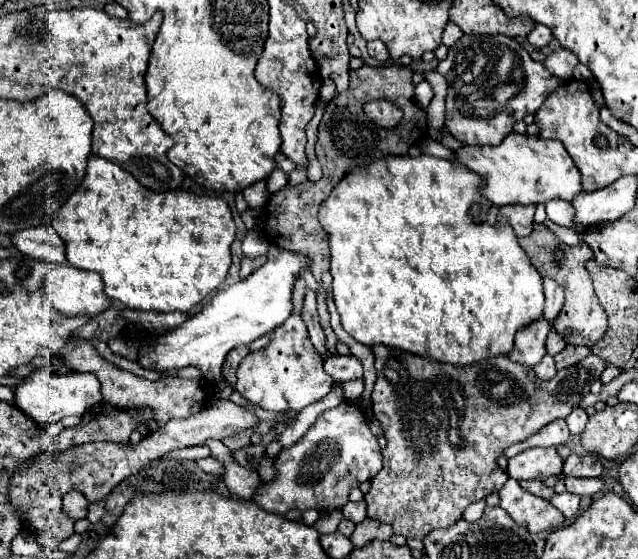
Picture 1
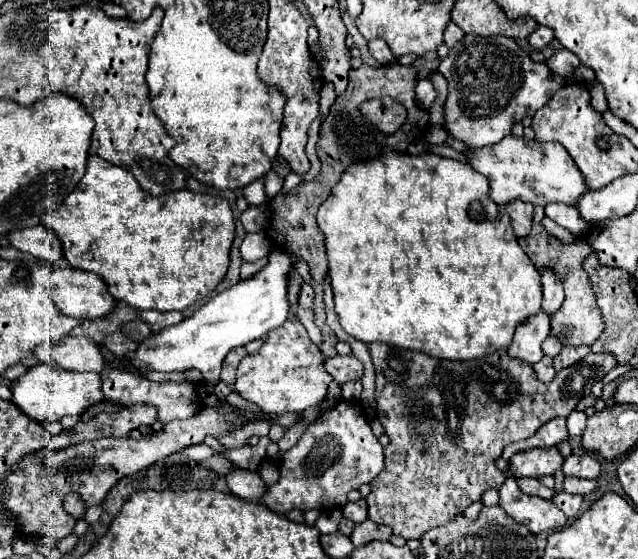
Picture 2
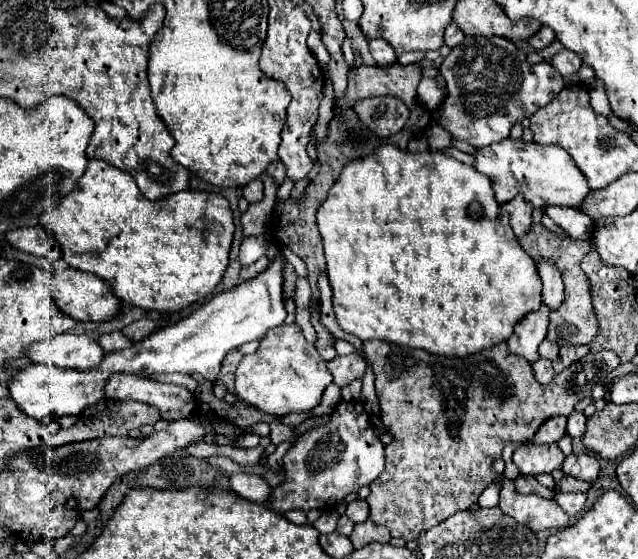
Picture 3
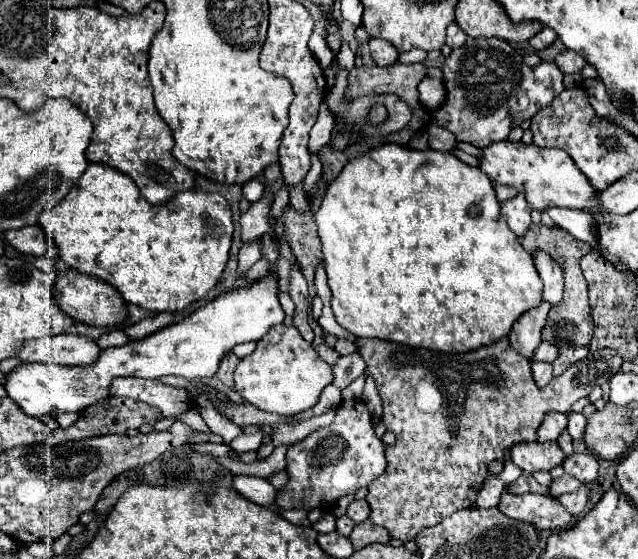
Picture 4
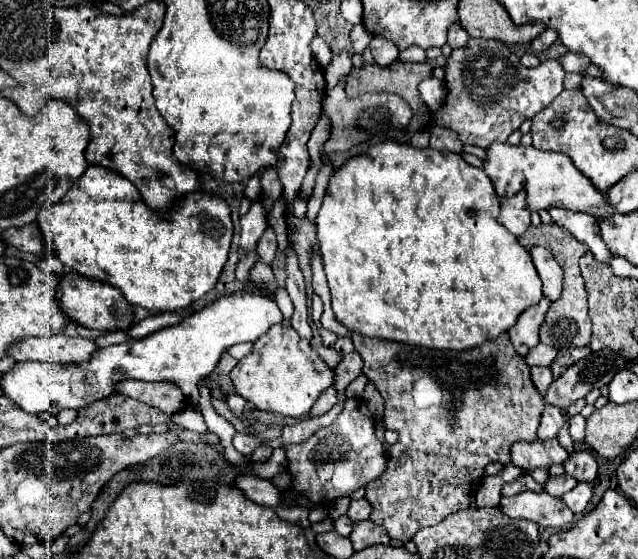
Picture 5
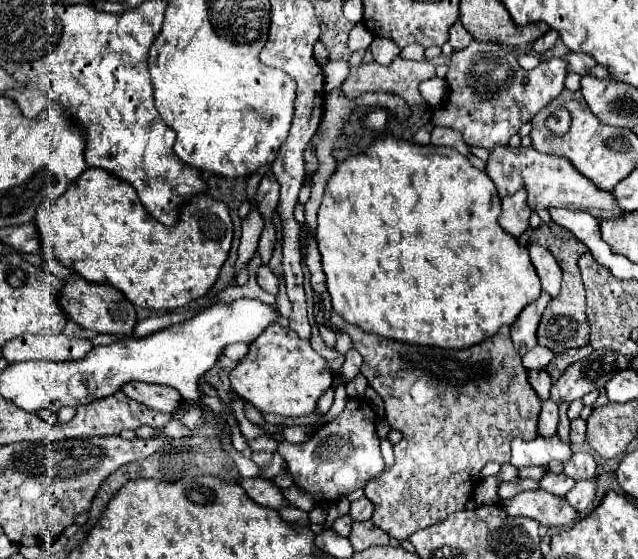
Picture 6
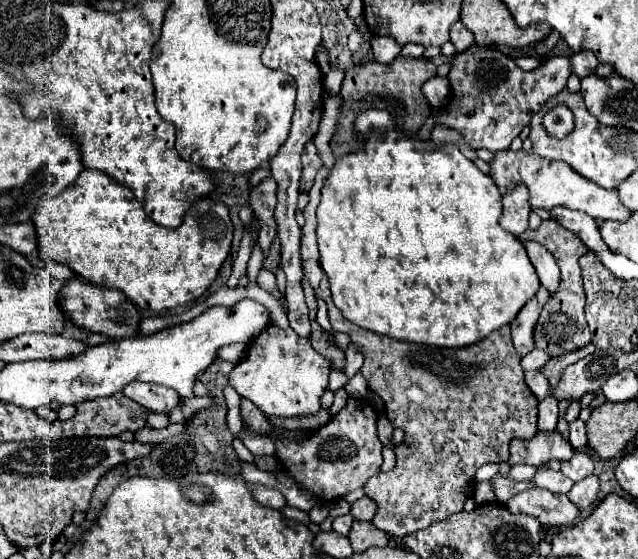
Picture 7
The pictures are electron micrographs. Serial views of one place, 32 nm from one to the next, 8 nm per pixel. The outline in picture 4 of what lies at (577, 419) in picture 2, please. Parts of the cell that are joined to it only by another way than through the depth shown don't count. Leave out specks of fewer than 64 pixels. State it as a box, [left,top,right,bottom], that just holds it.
[568,414,586,440]

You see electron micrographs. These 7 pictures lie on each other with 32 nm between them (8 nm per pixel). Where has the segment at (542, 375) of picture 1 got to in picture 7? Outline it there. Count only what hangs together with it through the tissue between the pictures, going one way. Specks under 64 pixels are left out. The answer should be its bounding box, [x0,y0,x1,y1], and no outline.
[524,372,550,400]

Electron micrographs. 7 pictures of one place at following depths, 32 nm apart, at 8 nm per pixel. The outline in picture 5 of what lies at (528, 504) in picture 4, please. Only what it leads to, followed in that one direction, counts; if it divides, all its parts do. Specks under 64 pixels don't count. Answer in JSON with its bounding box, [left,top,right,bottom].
[500,492,574,528]

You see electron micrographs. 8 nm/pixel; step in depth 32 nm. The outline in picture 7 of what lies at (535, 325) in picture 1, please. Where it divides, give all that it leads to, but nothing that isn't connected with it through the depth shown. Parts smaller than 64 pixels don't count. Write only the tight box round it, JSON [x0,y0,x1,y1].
[510,286,550,358]

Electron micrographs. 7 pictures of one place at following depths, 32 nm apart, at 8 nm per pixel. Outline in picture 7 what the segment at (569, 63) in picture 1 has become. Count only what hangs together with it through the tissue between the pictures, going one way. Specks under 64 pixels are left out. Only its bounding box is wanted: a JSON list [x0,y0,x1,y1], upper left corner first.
[570,52,600,78]

